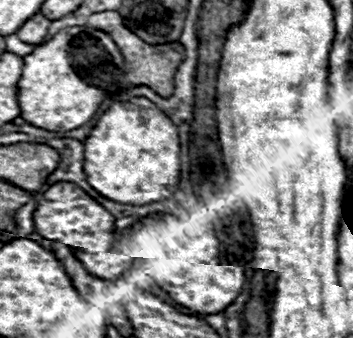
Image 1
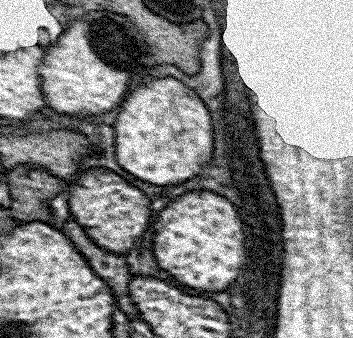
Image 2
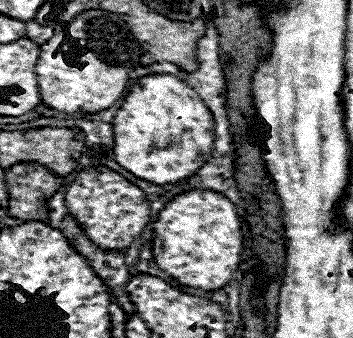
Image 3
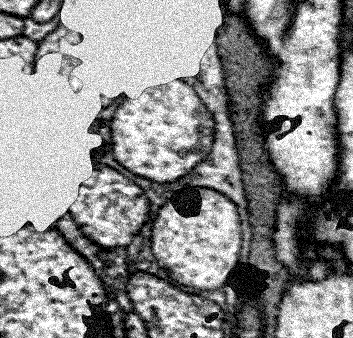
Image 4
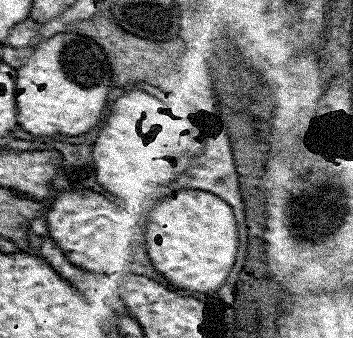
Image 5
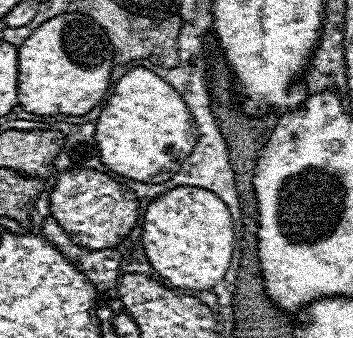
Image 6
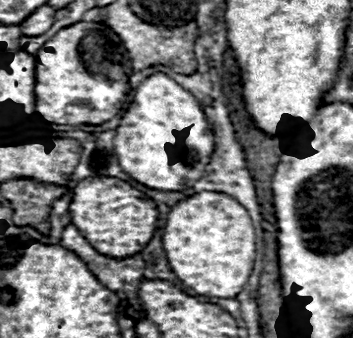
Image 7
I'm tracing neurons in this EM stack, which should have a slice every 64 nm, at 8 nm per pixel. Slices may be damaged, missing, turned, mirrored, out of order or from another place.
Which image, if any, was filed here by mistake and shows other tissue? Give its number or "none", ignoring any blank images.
none

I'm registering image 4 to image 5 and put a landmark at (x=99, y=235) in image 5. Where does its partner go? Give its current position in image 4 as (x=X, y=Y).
(x=111, y=208)

